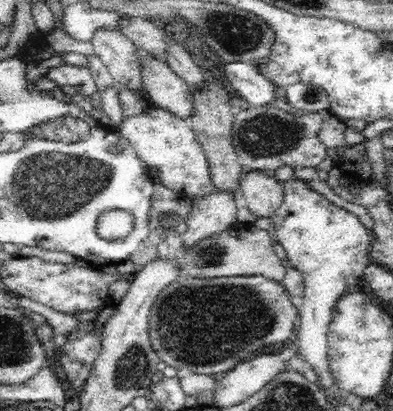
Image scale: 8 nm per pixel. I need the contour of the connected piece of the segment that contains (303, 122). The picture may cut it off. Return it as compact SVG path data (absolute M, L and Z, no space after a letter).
M269 103L249 106L234 114L232 124L232 147L237 153L237 162L243 172L274 171L281 166L297 168L317 168L327 158L327 146L319 138L319 130L324 118L318 112L294 114Z

